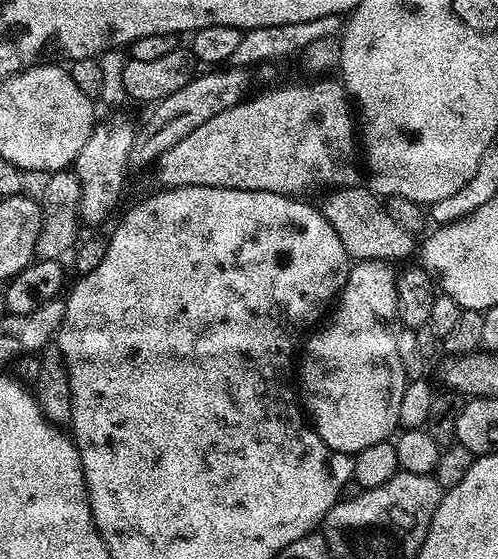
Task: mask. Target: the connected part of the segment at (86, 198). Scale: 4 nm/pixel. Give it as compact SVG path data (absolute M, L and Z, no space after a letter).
M108 117L93 129L90 139L78 151L74 162L74 172L82 187L80 217L83 222L96 225L112 213L112 208L124 193L124 180L128 177L128 160L134 157L138 140L138 125L128 117Z

